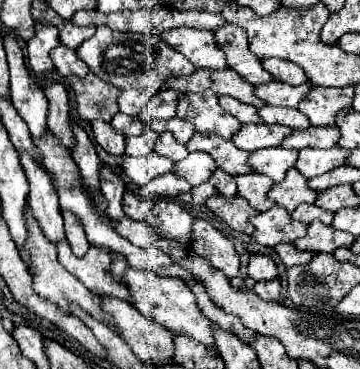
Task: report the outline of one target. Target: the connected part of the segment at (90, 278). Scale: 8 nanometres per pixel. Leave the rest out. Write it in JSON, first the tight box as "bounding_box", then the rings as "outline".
{"bounding_box":[57,239,129,301],"outline":[[[61,239],[61,243],[57,243],[57,251],[59,251],[59,263],[71,275],[75,275],[91,293],[113,295],[123,301],[129,301],[129,291],[125,289],[125,285],[117,283],[109,273],[111,261],[109,255],[105,255],[105,251],[101,251],[99,247],[91,247],[79,259],[73,255],[67,239]]]}

